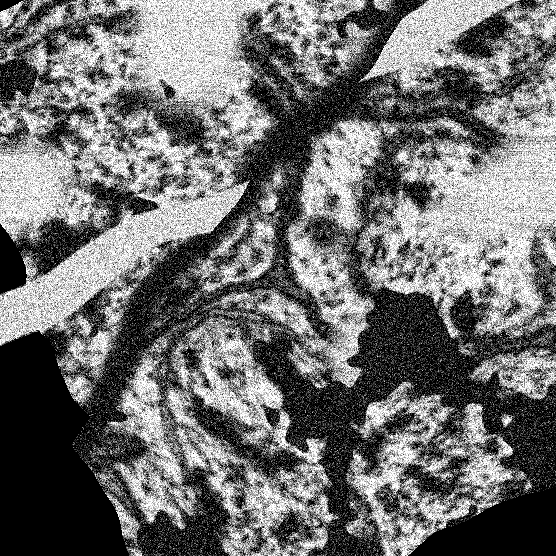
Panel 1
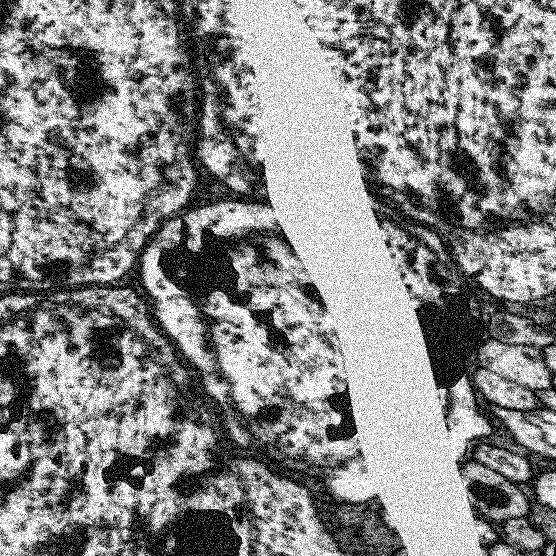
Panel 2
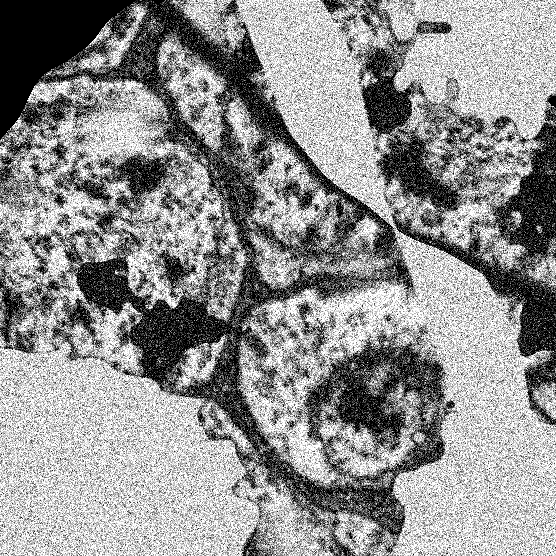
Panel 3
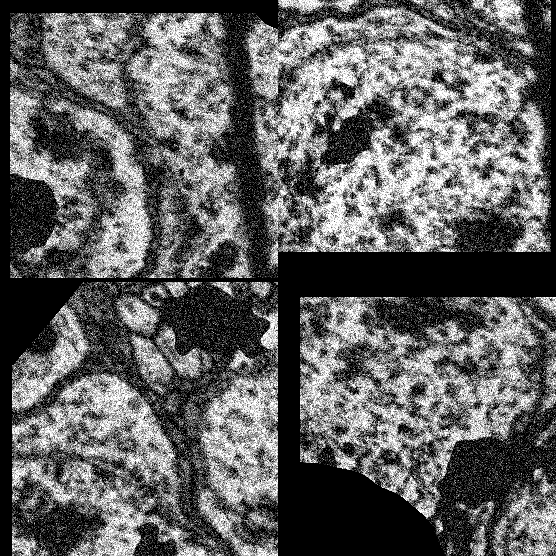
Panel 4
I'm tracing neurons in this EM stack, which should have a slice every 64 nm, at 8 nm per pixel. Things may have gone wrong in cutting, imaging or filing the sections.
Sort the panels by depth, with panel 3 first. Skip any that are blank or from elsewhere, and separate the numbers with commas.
3, 4, 1, 2

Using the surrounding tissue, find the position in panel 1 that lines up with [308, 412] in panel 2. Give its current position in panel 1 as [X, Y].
[486, 298]

